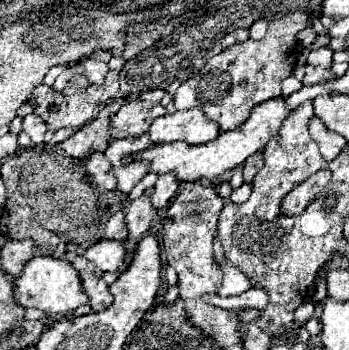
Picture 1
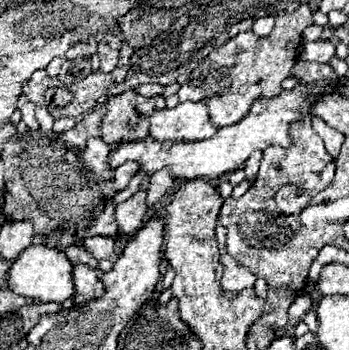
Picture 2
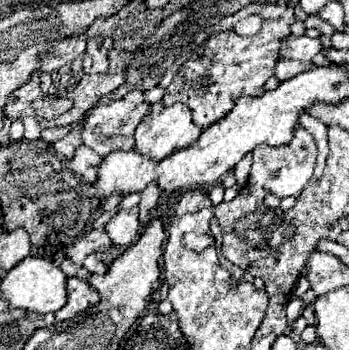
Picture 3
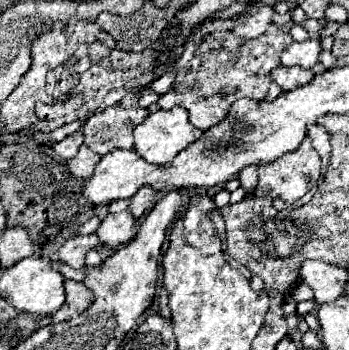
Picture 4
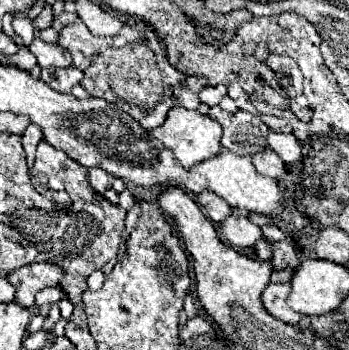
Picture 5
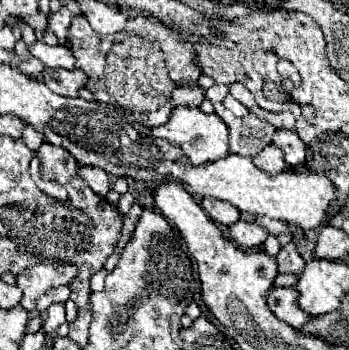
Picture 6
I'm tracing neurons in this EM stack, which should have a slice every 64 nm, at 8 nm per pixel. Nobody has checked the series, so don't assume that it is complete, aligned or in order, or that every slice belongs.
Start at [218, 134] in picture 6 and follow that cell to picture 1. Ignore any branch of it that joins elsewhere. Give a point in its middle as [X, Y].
[191, 125]

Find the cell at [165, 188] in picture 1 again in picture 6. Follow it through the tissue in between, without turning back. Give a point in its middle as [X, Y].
[225, 215]

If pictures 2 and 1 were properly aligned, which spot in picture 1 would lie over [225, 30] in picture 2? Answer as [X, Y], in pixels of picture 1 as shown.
[218, 36]

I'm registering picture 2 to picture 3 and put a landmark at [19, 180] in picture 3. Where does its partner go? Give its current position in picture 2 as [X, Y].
[24, 169]

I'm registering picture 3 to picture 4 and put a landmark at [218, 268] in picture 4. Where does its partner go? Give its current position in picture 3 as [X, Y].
[215, 268]

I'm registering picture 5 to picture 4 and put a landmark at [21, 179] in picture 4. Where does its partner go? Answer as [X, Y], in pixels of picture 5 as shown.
[327, 179]

